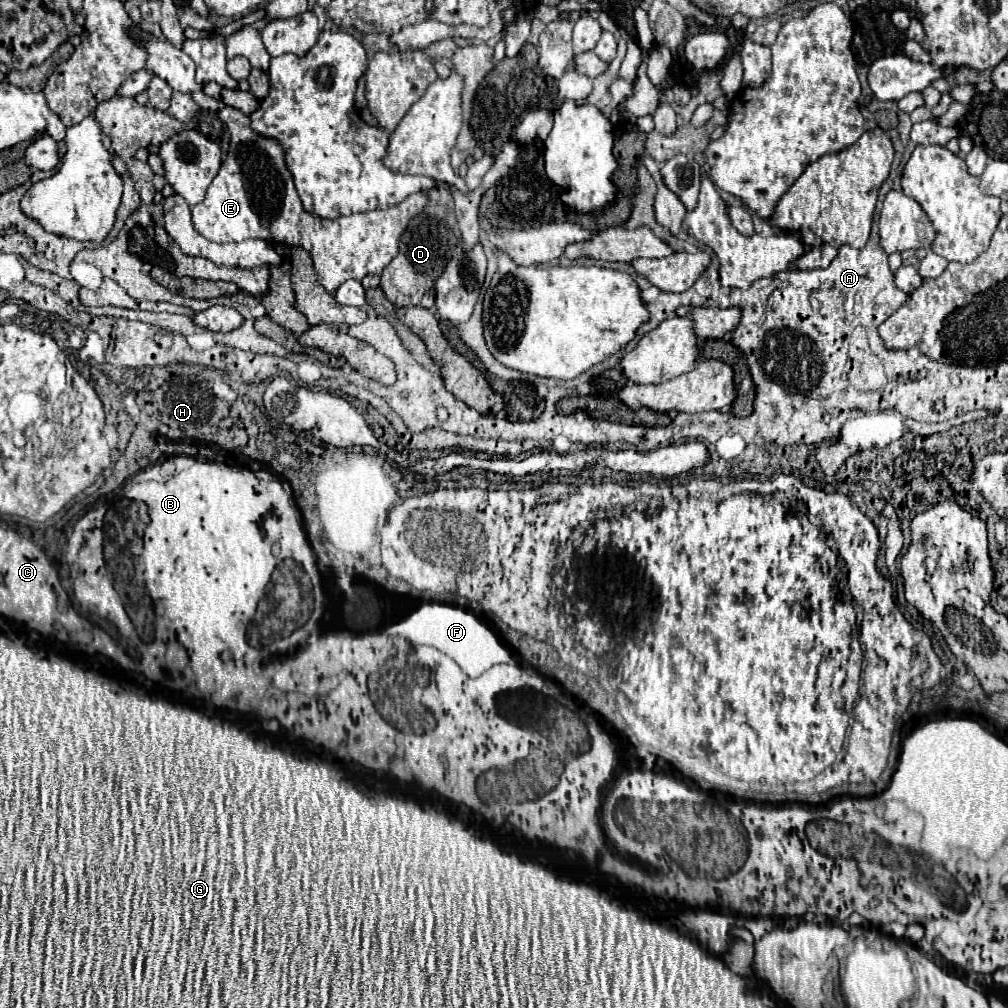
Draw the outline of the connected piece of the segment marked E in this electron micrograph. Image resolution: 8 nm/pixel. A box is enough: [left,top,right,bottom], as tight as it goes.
[191,106,425,294]

